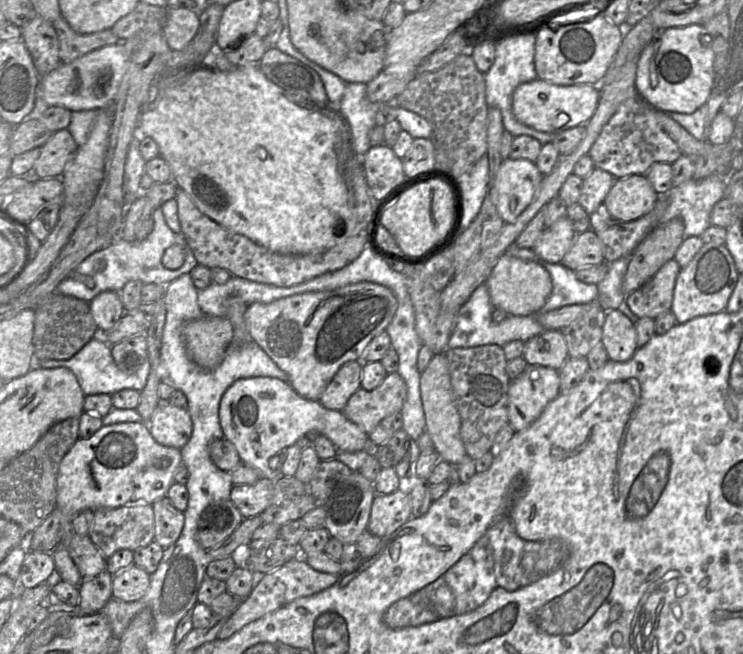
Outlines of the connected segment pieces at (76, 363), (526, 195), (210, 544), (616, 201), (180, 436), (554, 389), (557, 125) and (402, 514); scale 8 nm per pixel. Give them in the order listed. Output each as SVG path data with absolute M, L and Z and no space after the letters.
M101 333L98 336L93 337L88 343L86 343L75 355L68 360L35 360L35 367L44 369L66 368L70 370L85 394L110 394L123 390L133 389L142 391L147 384L148 375L150 372L150 363L147 360L140 366L140 368L133 374L126 374L118 369L116 366L112 354L111 346L102 337Z
M502 160L490 186L490 197L504 223L514 222L528 207L542 178L535 162Z
M231 499L210 504L200 515L197 541L204 550L211 550L225 541L242 523L243 516Z
M646 175L616 179L603 203L614 219L632 221L651 211L659 195Z
M160 402L150 419L149 430L158 444L181 449L192 436L193 423L187 409Z
M528 364L517 378L510 381L508 423L516 432L525 430L559 393L558 370Z
M541 79L522 83L512 95L512 113L516 120L540 132L558 134L579 125L585 125L594 115L600 93L592 85L561 86Z
M407 487L388 494L376 494L367 531L379 537L388 537L412 517Z

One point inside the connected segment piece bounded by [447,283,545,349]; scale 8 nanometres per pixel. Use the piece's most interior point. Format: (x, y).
(474, 326)

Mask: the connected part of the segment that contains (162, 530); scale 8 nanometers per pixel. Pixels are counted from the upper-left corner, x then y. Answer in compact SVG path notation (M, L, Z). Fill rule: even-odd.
M167 496L153 503L152 508L155 522L154 541L167 548L174 544L182 533L184 512L179 511Z

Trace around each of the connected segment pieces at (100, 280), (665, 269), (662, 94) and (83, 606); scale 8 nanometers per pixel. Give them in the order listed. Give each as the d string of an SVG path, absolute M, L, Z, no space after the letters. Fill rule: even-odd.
M160 207L152 212L152 218L154 221L153 230L145 239L126 241L123 238L118 238L108 247L93 252L77 265L74 273L90 276L94 281L93 288L89 288L84 283L71 277L70 274L57 285L56 292L83 299L90 303L100 292L106 290L119 292L131 280L139 280L144 284L154 283L166 286L181 275L191 272L198 262L182 233L175 233L170 229ZM173 244L184 246L186 257L180 268L170 270L163 266L161 259L164 251ZM100 262L106 263L104 269L99 268Z
M675 259L667 261L637 290L626 295L625 302L638 318L656 319L671 309L674 287L681 267Z
M692 24L658 30L637 62L636 92L655 110L692 114L705 104L714 82L714 51L703 45L703 25Z
M106 569L94 577L82 580L79 585L80 614L89 615L100 612L112 597L112 580L114 575Z

